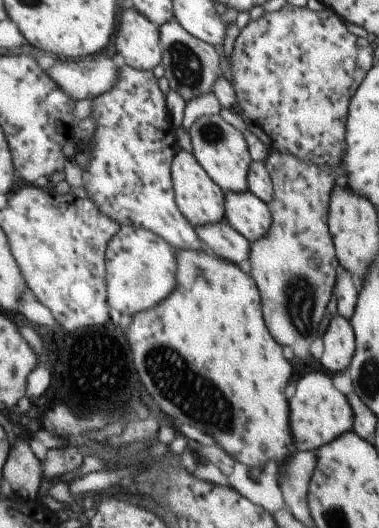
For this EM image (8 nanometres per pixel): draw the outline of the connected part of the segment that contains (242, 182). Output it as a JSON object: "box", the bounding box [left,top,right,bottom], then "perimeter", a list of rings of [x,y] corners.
{"box":[189,115,253,194],"perimeter":[[[207,115],[198,118],[189,135],[196,160],[202,164],[202,168],[208,172],[208,176],[224,190],[225,194],[248,192],[249,172],[253,166],[253,161],[250,150],[248,150],[248,142],[238,128],[234,128],[222,116]]]}

